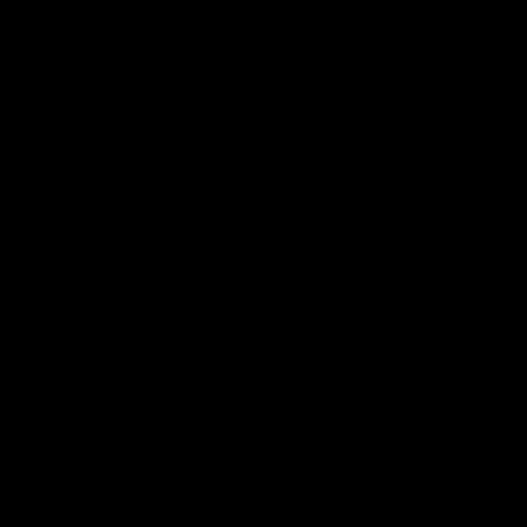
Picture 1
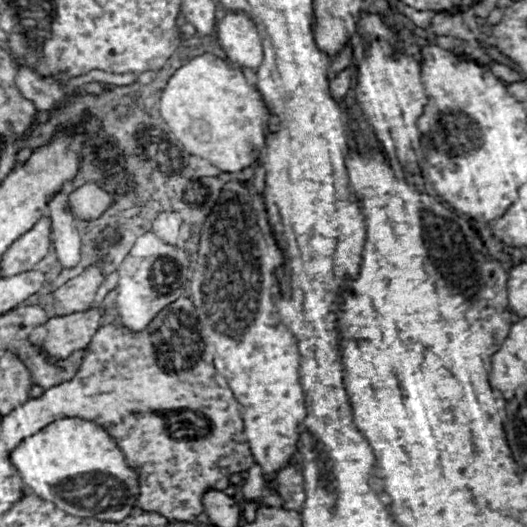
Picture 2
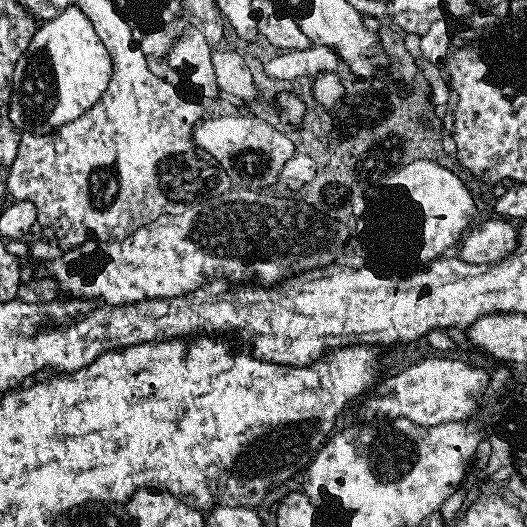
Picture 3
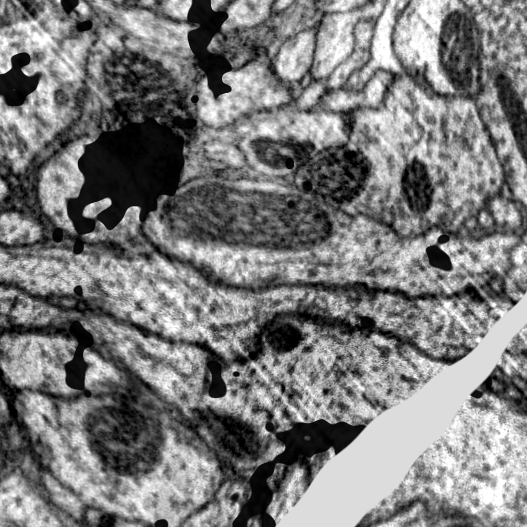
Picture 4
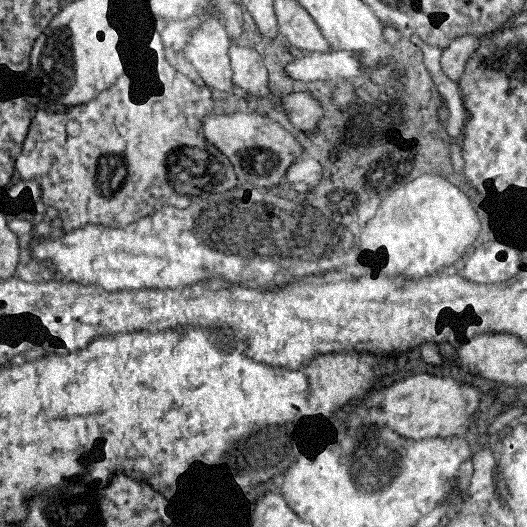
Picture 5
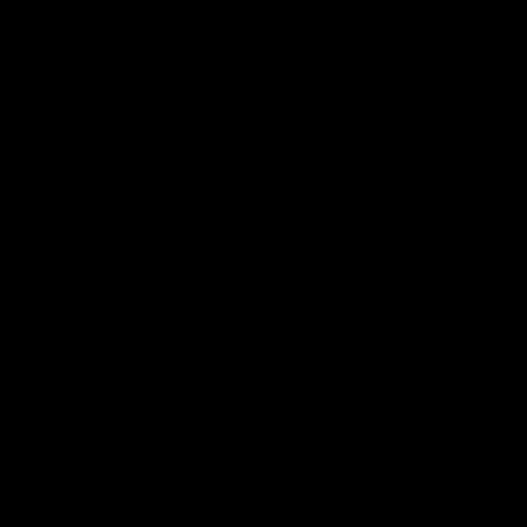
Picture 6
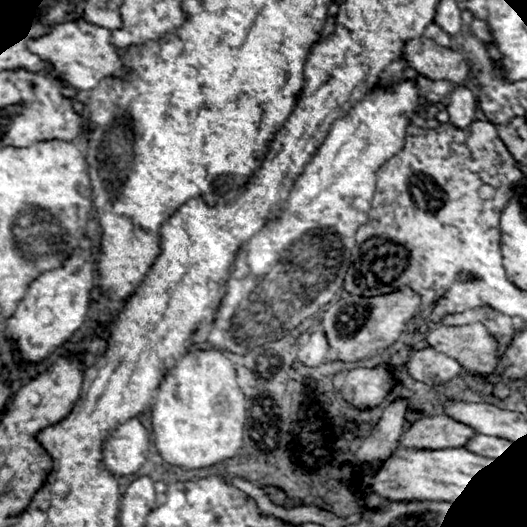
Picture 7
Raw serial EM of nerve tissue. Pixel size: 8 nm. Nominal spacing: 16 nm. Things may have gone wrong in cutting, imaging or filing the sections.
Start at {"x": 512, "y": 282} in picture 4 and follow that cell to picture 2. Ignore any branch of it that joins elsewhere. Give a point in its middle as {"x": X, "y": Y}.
{"x": 272, "y": 524}

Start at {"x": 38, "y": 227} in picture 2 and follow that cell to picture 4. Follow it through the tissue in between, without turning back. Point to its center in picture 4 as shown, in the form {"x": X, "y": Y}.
{"x": 252, "y": 9}

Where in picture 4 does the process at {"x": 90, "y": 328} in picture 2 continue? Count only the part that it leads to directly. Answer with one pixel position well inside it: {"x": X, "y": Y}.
{"x": 334, "y": 38}

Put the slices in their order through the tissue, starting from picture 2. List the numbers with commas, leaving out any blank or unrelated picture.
2, 3, 5, 7, 4

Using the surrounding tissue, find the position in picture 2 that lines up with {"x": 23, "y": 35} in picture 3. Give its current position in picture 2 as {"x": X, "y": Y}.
{"x": 37, "y": 506}

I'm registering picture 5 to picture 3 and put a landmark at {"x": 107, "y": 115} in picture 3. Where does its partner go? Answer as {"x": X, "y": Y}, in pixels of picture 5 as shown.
{"x": 121, "y": 101}

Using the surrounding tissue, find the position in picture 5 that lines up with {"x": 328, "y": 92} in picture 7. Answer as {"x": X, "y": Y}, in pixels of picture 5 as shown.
{"x": 88, "y": 314}

